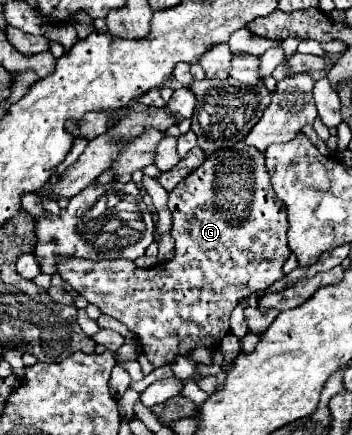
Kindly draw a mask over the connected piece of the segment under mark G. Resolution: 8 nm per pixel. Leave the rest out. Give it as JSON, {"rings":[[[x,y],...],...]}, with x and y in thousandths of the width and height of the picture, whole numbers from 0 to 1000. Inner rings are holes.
{"rings":[[[668,336],[588,359],[588,368],[520,409],[480,441],[480,483],[491,492],[486,543],[497,552],[497,589],[480,602],[446,607],[429,621],[372,616],[361,598],[236,598],[213,589],[173,593],[162,625],[196,657],[247,694],[270,699],[293,722],[349,740],[406,795],[406,814],[429,841],[486,837],[497,818],[537,814],[565,795],[622,795],[622,782],[651,768],[651,726],[662,708],[707,676],[764,662],[810,634],[804,607],[827,589],[815,570],[815,483],[793,469],[764,428],[753,359],[713,336]]]}

